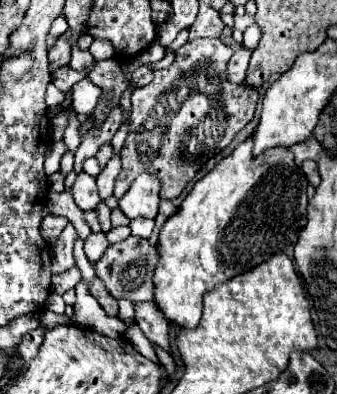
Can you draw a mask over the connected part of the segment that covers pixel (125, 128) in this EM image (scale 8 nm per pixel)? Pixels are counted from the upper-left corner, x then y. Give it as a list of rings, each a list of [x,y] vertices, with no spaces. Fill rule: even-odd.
[[[126,120],[111,140],[111,144],[113,146],[113,155],[120,153],[121,148],[123,147],[123,144],[127,137],[128,131],[129,131],[129,121]]]

